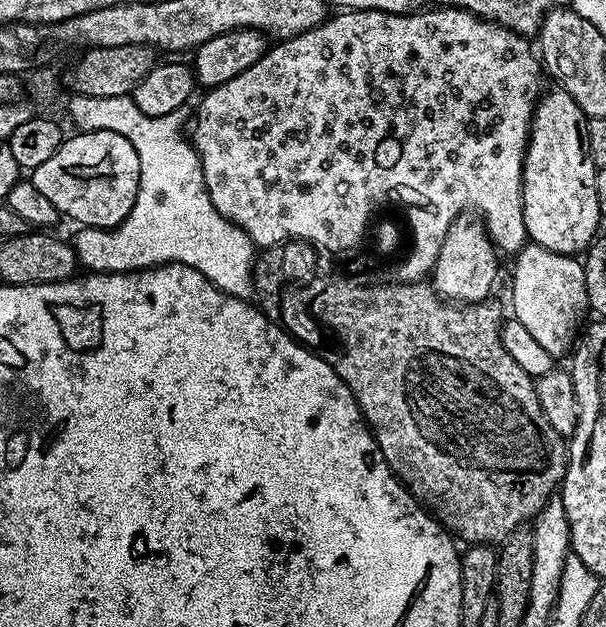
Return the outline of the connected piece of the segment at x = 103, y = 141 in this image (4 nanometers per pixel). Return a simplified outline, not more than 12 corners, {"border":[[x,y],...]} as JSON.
{"border":[[81,131],[32,171],[82,227],[115,229],[140,187],[138,149]]}

